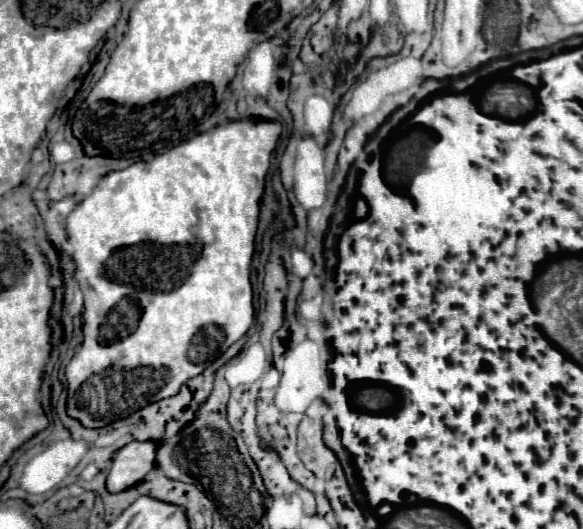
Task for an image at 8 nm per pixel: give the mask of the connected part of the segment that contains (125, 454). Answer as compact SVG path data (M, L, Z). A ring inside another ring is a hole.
M132 441L124 445L114 453L112 467L106 479L106 489L110 493L120 493L136 485L148 471L154 469L154 459L156 459L156 443Z

